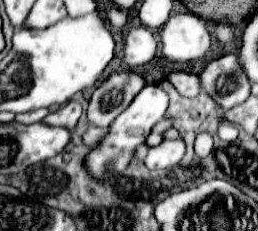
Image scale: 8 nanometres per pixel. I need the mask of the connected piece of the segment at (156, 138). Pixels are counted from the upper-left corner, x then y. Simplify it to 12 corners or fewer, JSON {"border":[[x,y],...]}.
{"border":[[160,119],[150,135],[146,145],[154,147],[162,143],[164,133],[172,127],[172,119]]}

